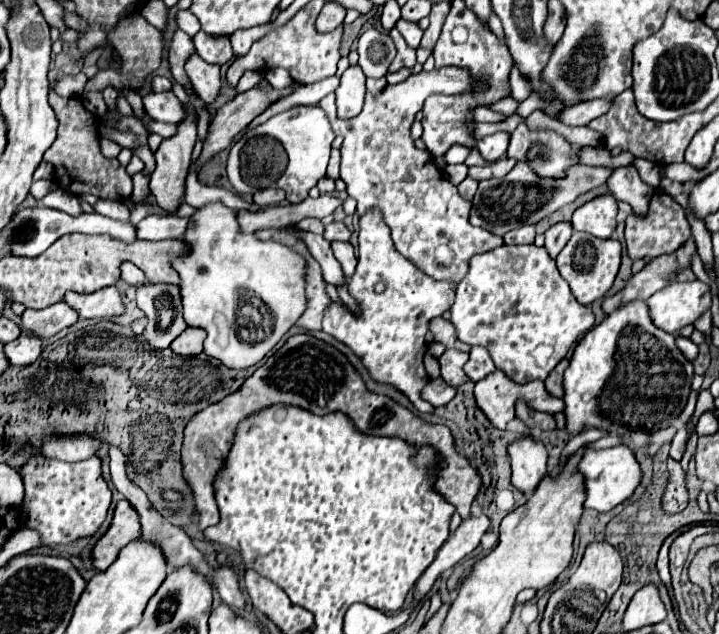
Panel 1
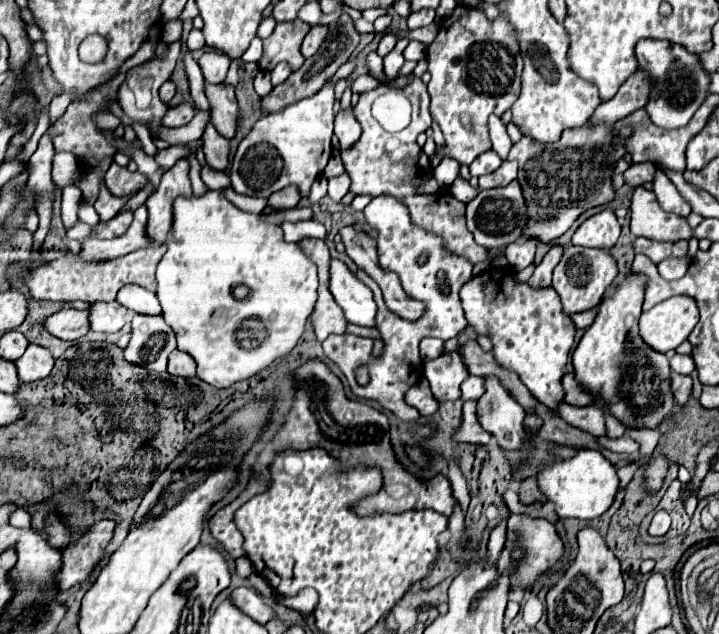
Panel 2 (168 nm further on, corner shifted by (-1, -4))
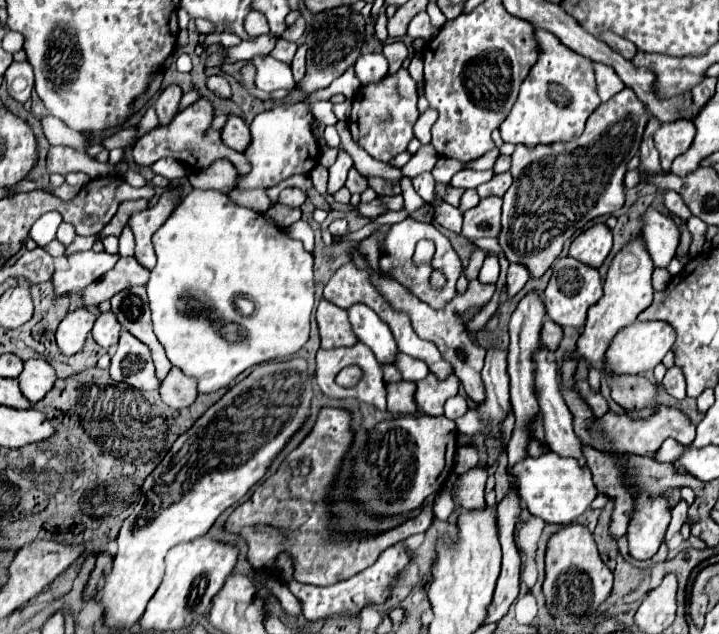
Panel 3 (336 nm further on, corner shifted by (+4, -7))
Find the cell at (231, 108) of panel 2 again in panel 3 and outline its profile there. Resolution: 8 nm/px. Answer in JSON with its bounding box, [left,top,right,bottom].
[221,116,251,152]

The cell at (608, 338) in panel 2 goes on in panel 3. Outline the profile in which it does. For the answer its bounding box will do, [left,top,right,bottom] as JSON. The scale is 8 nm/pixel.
[577,234,655,370]

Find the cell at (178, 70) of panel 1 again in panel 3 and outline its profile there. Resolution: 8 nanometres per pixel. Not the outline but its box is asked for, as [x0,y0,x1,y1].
[189,160,237,194]

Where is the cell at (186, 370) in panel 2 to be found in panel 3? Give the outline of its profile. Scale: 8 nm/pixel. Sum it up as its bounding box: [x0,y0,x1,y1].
[159,368,197,410]

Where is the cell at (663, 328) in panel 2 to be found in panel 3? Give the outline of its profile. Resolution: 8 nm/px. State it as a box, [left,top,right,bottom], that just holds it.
[605,322,673,376]

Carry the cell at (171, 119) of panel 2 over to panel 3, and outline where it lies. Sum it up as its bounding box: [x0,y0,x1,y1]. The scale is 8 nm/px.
[133,98,251,176]

